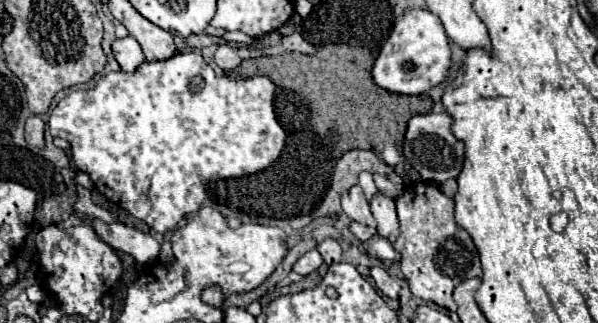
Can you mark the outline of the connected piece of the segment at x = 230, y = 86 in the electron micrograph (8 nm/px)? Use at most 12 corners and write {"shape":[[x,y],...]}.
{"shape":[[192,56],[52,110],[94,186],[166,234],[268,168],[270,78]]}

